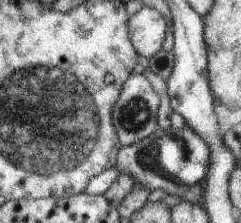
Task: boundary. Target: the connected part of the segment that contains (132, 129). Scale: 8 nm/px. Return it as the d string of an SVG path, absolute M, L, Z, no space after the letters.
M130 73L121 85L111 110L113 130L120 146L129 146L158 129L156 112L159 94L142 73Z

